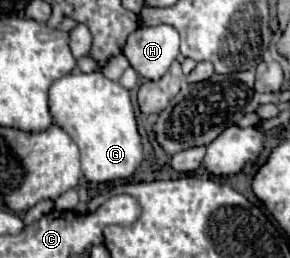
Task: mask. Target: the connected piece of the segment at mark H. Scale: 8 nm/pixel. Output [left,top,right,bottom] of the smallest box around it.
[122,25,180,81]

